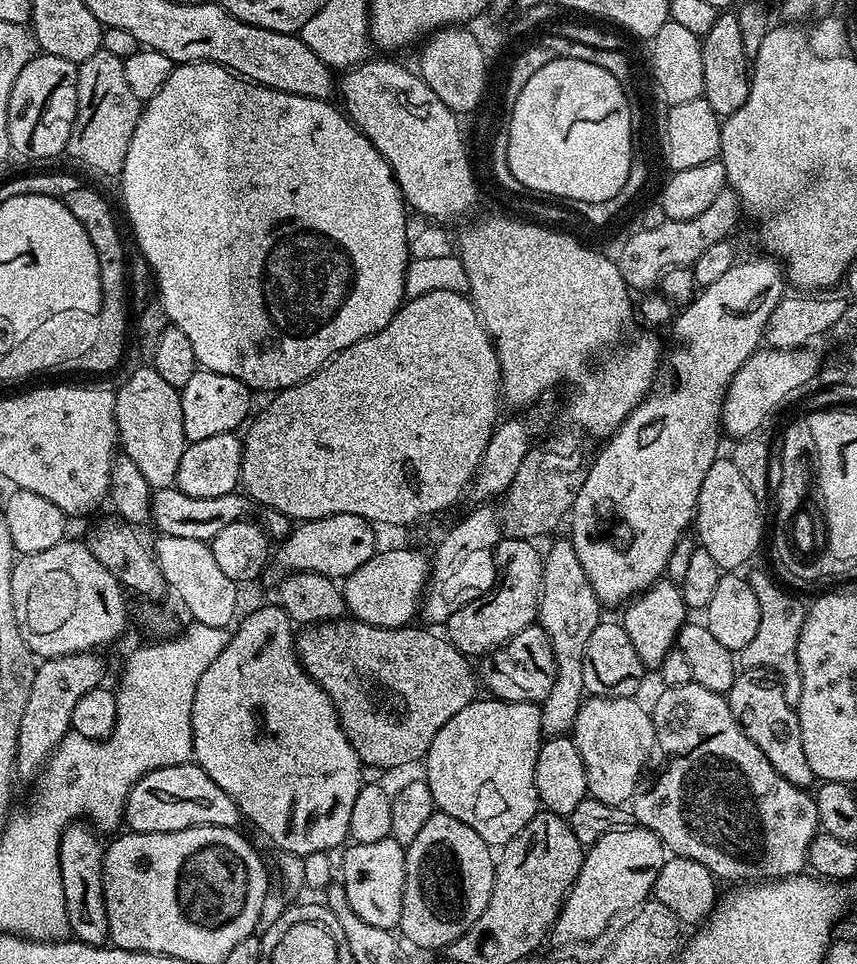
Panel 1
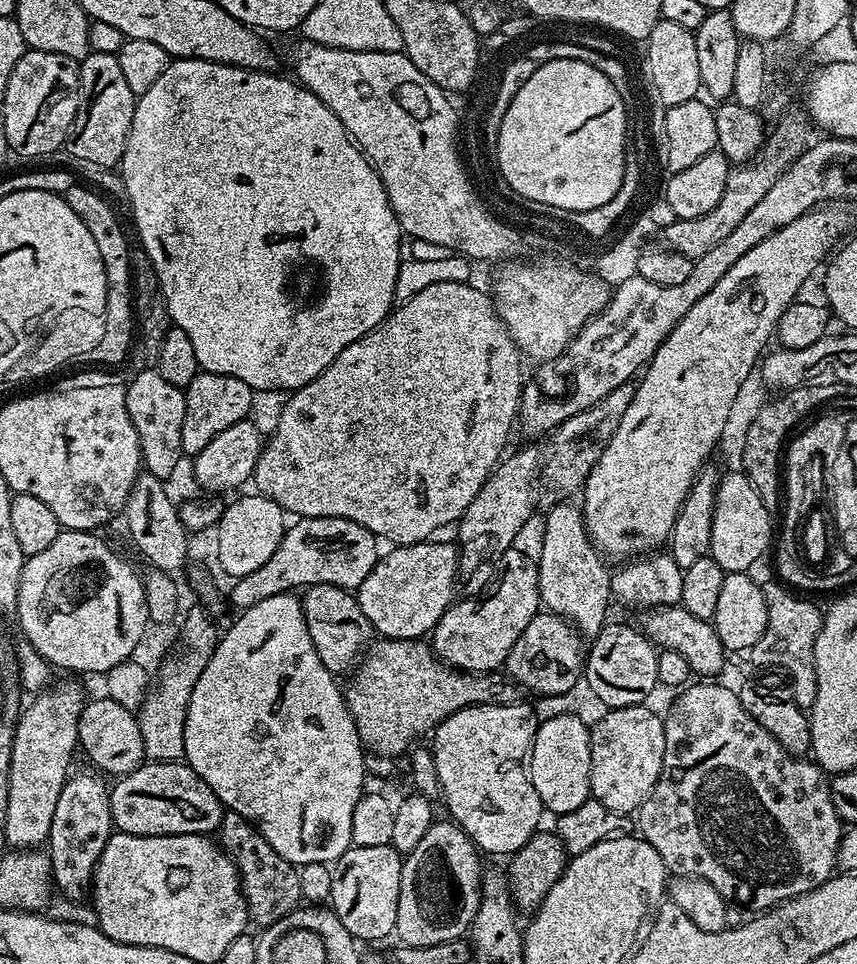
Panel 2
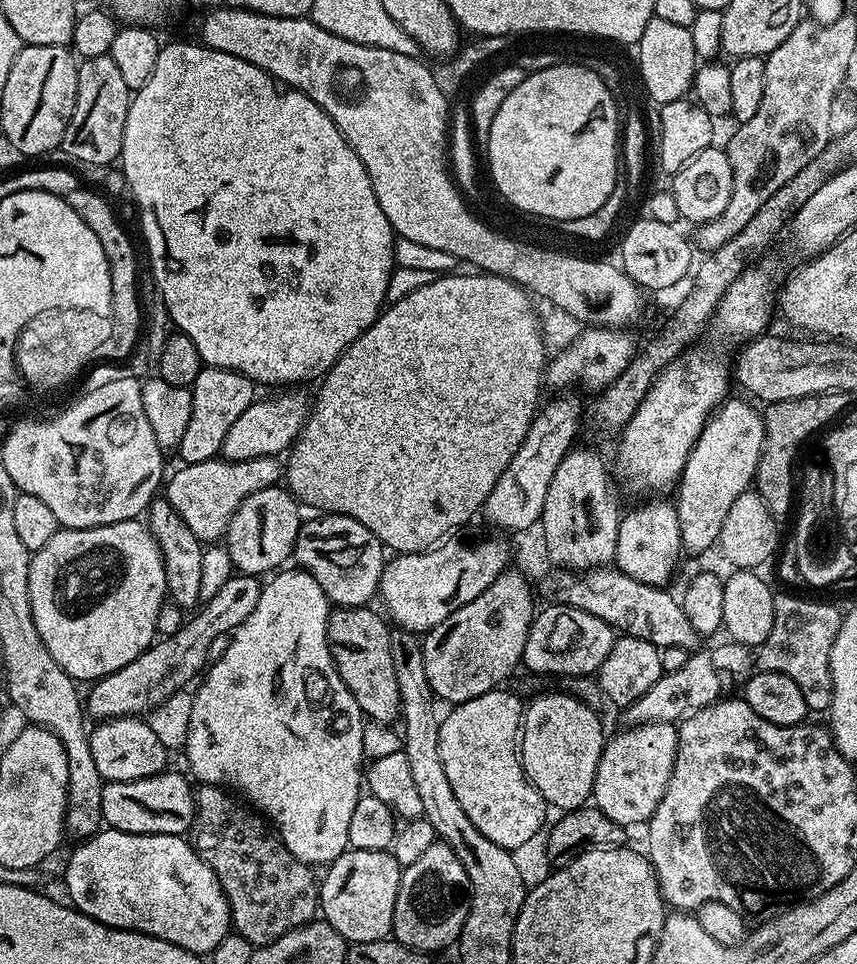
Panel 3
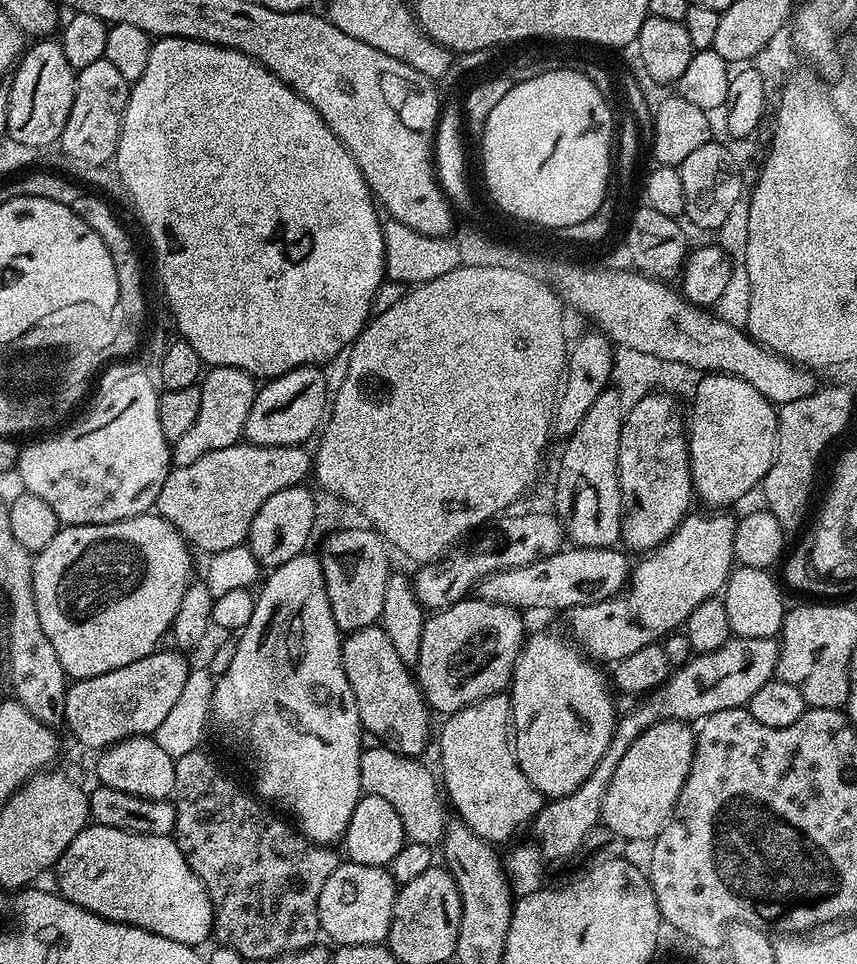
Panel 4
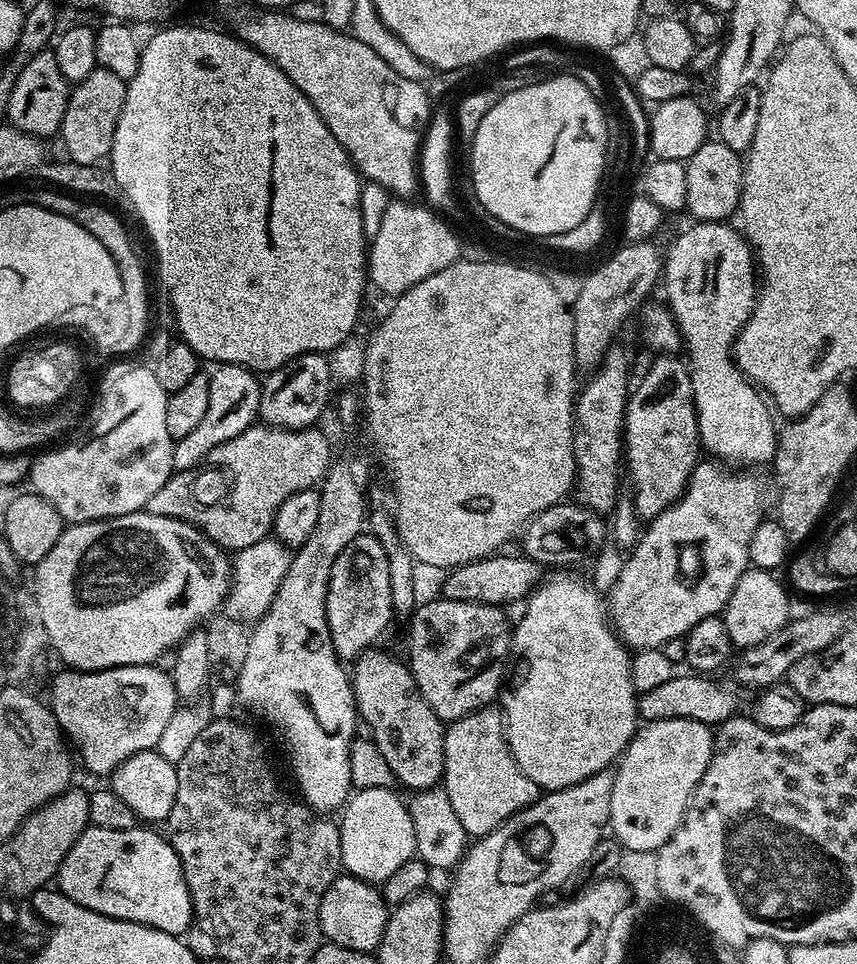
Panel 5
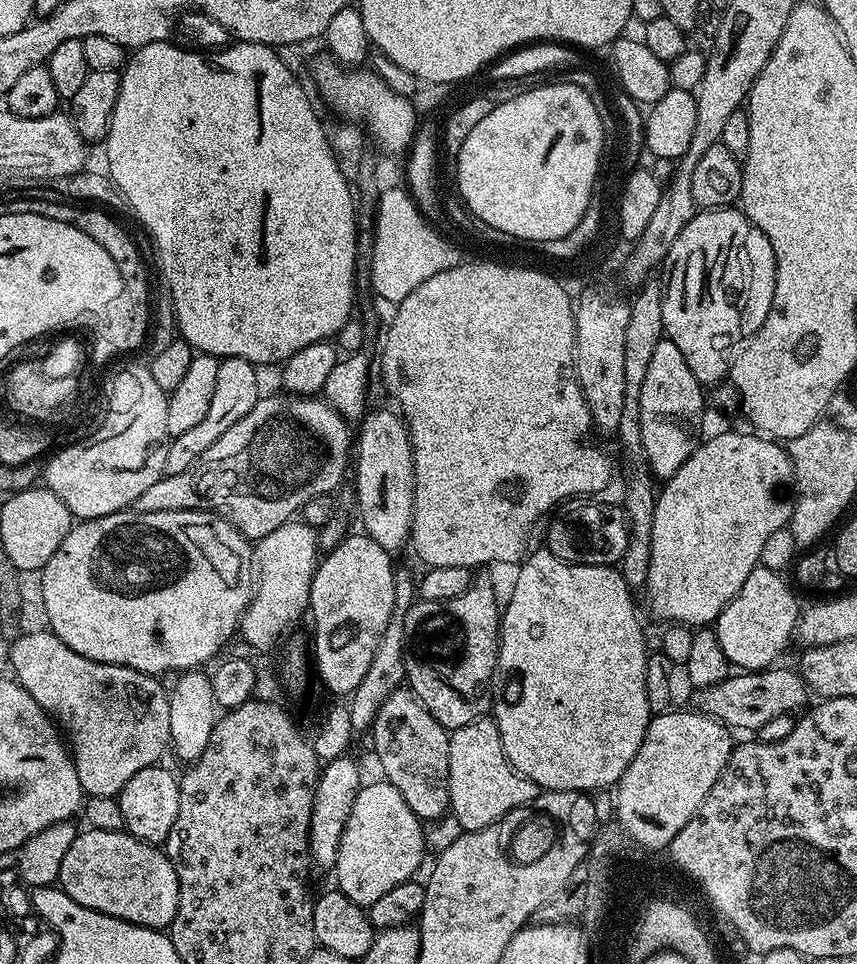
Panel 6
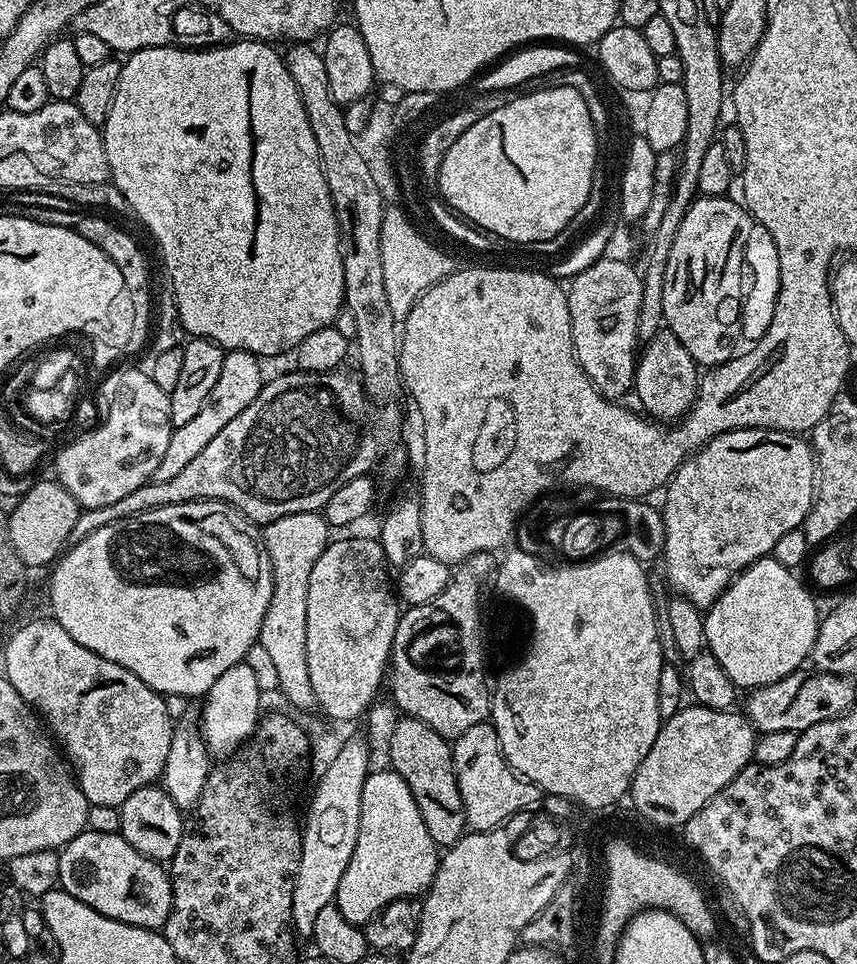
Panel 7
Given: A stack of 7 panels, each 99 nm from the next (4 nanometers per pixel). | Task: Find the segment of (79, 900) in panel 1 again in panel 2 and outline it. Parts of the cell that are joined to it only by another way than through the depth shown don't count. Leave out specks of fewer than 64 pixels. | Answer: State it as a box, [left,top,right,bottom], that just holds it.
[46,771,114,900]

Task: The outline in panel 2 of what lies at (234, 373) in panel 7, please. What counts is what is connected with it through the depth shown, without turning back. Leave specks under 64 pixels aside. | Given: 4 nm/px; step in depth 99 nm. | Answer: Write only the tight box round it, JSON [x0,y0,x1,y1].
[182,370,254,458]

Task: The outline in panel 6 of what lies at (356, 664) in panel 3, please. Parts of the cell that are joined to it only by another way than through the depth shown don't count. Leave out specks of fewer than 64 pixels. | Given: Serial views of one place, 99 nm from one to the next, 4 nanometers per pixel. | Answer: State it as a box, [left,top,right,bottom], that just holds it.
[370,687,450,822]

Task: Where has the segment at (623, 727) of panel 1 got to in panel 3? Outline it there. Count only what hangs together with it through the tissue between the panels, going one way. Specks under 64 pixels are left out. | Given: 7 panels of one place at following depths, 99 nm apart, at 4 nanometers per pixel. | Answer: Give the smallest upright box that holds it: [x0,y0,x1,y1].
[591,721,678,826]

